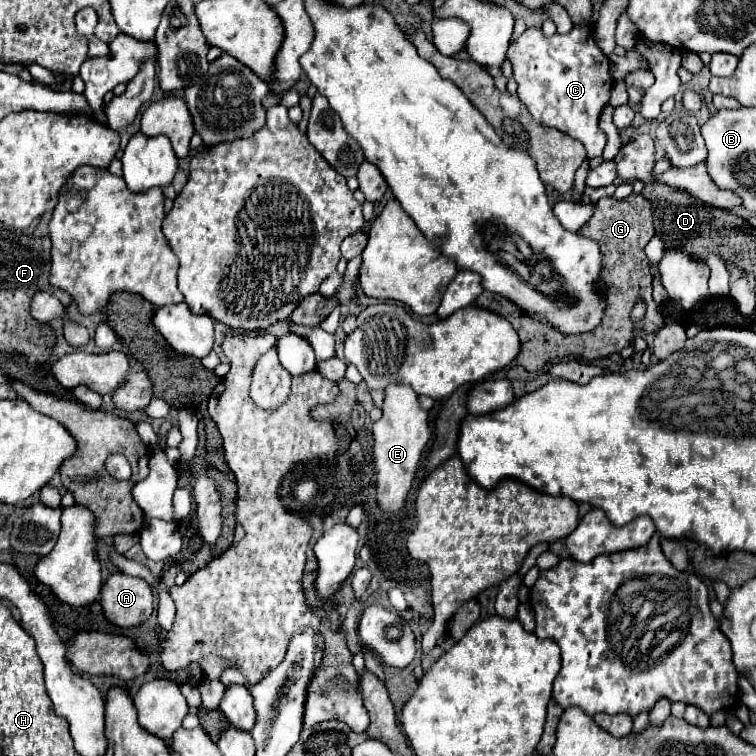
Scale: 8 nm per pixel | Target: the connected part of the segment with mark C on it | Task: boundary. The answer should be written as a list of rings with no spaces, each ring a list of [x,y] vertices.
[[[573,25],[567,35],[545,37],[541,27],[527,27],[523,35],[509,45],[507,57],[513,63],[513,77],[519,85],[517,95],[541,125],[555,127],[569,137],[581,141],[587,159],[603,153],[607,137],[599,129],[599,115],[609,103],[613,77],[609,73],[609,57],[595,43],[589,25]]]

